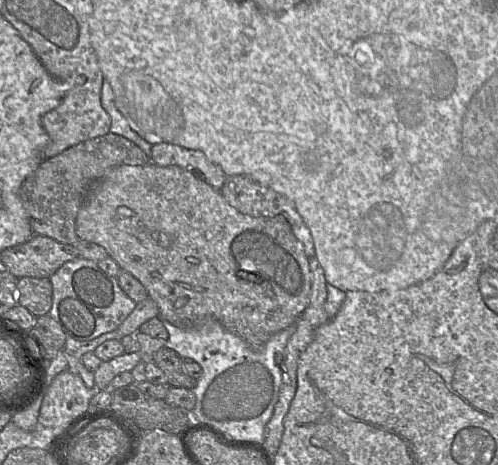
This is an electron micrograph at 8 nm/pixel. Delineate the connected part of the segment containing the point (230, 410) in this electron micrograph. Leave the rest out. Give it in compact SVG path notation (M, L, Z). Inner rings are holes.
M206 319L192 329L181 329L167 320L162 320L169 333L165 346L175 350L181 358L191 358L202 368L202 374L193 389L196 405L193 422L188 428L211 427L223 435L238 441L256 441L263 443L266 426L270 421L278 401L282 384L282 363L285 359L287 343L295 331L296 323L274 334L261 350L253 350L238 335L228 331L216 319Z

